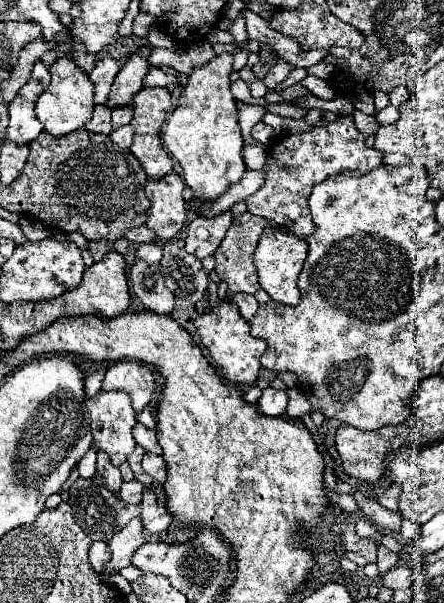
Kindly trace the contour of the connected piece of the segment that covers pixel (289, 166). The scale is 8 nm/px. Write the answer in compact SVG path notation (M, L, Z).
M338 117L324 127L312 127L310 131L298 131L294 135L274 139L268 147L266 165L262 169L264 185L246 197L244 203L252 215L270 219L286 227L296 237L306 239L314 233L314 223L308 209L308 197L314 183L346 169L368 173L382 163L384 153L366 145L366 135L356 129L354 117Z

